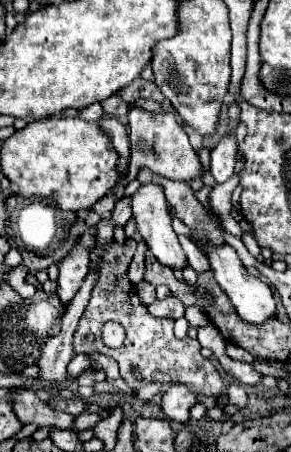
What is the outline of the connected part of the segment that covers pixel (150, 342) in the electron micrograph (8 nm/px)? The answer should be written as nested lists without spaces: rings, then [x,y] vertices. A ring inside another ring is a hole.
[[[127,239],[127,245],[111,245],[107,251],[99,251],[93,249],[91,251],[91,267],[95,265],[95,257],[103,255],[101,259],[101,271],[99,271],[99,281],[91,293],[91,301],[79,321],[79,327],[75,331],[73,343],[75,343],[75,353],[91,353],[91,351],[99,351],[103,355],[113,357],[119,363],[121,369],[121,377],[125,379],[125,383],[131,389],[137,389],[139,385],[145,383],[185,383],[189,387],[195,389],[195,393],[199,395],[215,395],[215,397],[225,397],[225,383],[221,379],[221,375],[217,373],[217,369],[201,357],[201,345],[197,339],[185,337],[185,339],[177,339],[173,335],[173,319],[159,319],[153,317],[147,307],[141,303],[141,299],[137,297],[137,289],[131,287],[131,281],[127,281],[127,267],[131,263],[131,257],[135,253],[137,243],[133,239]],[[107,321],[115,321],[119,325],[123,325],[123,329],[127,331],[125,343],[117,349],[111,349],[103,343],[101,339],[101,329]],[[93,333],[95,341],[89,343],[87,335]],[[133,369],[139,369],[141,373],[141,381],[137,383]]]

